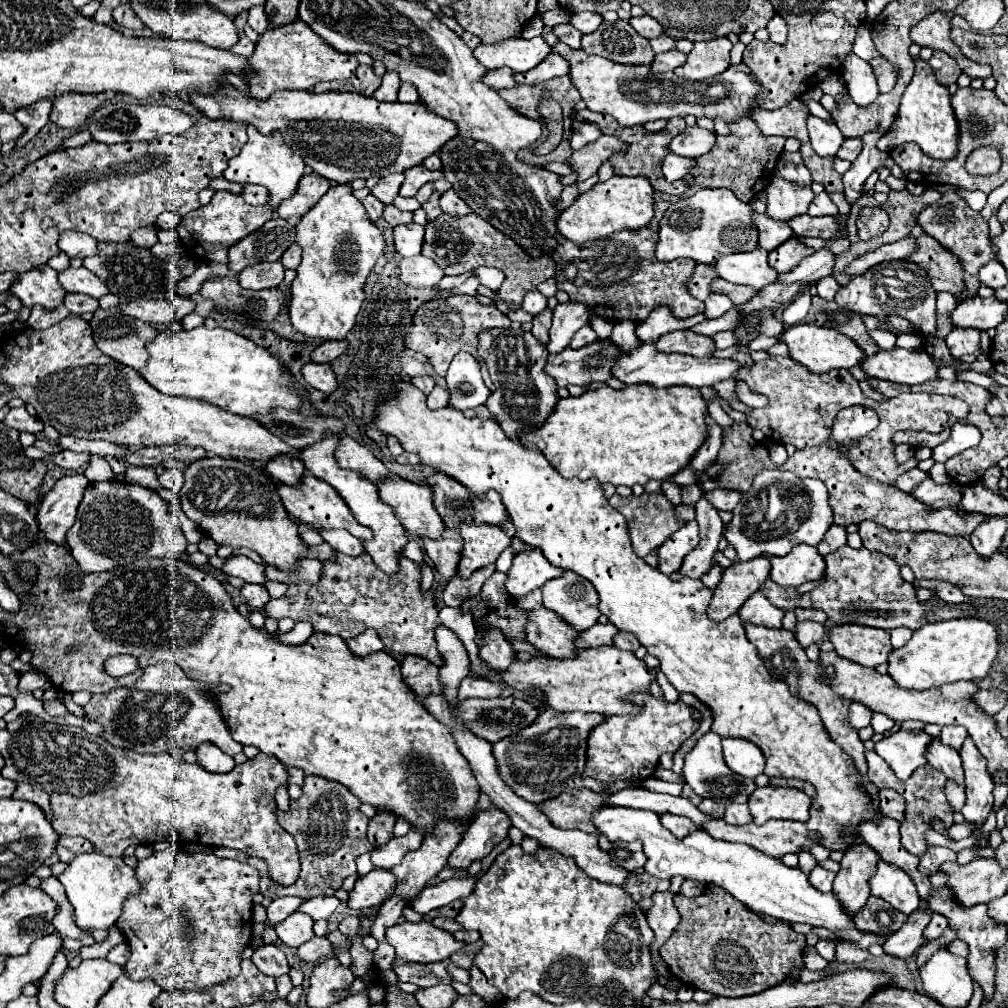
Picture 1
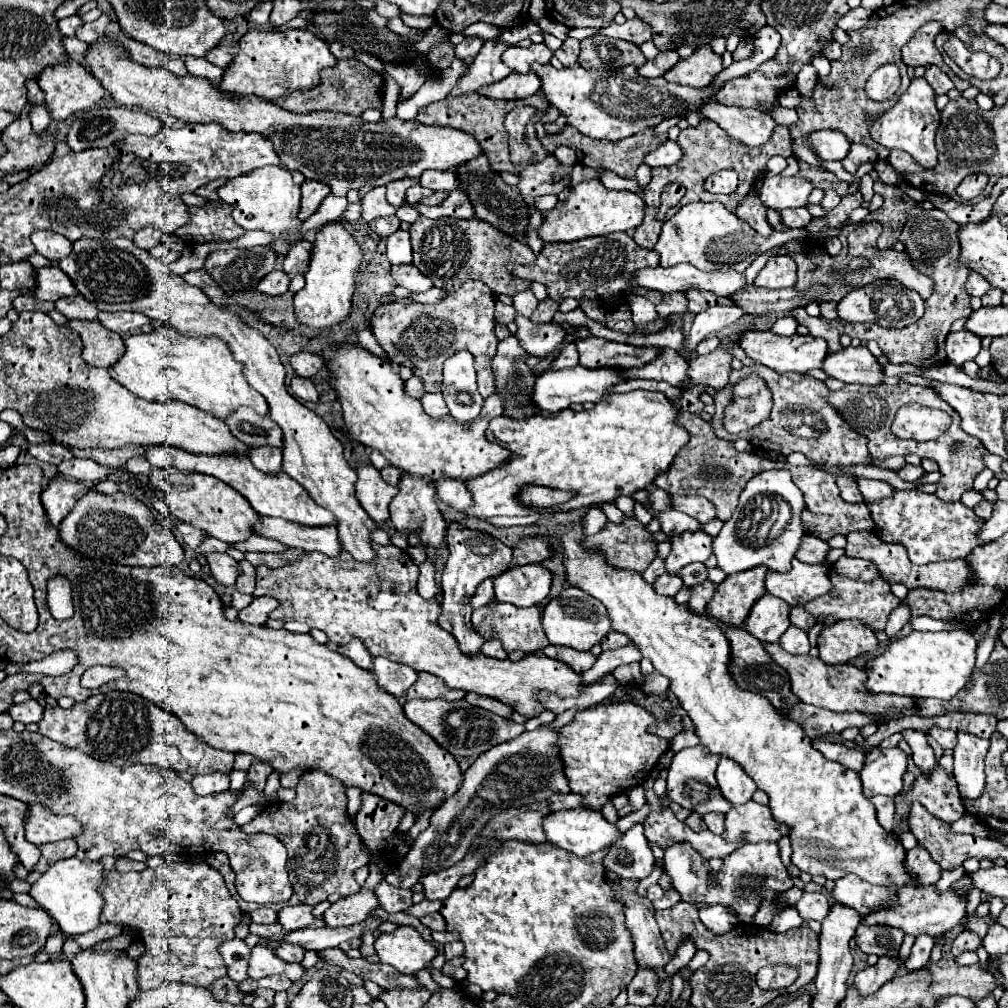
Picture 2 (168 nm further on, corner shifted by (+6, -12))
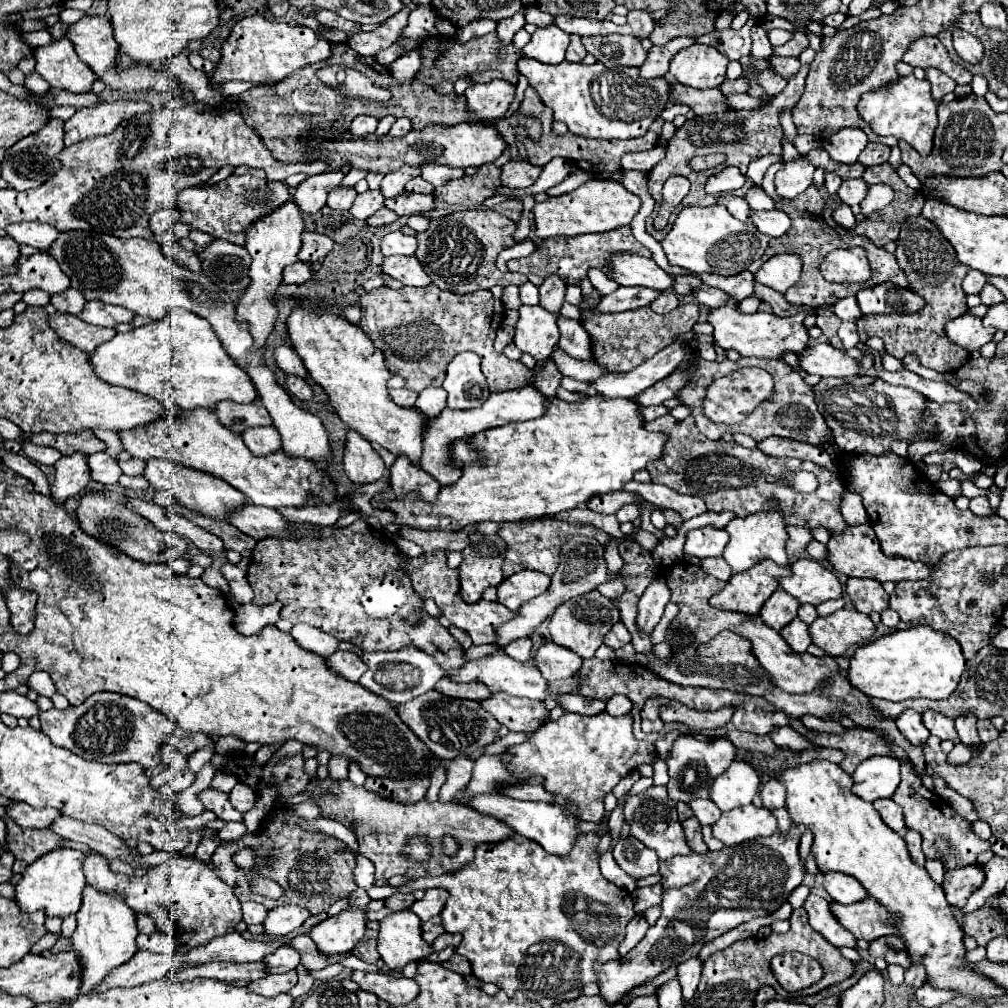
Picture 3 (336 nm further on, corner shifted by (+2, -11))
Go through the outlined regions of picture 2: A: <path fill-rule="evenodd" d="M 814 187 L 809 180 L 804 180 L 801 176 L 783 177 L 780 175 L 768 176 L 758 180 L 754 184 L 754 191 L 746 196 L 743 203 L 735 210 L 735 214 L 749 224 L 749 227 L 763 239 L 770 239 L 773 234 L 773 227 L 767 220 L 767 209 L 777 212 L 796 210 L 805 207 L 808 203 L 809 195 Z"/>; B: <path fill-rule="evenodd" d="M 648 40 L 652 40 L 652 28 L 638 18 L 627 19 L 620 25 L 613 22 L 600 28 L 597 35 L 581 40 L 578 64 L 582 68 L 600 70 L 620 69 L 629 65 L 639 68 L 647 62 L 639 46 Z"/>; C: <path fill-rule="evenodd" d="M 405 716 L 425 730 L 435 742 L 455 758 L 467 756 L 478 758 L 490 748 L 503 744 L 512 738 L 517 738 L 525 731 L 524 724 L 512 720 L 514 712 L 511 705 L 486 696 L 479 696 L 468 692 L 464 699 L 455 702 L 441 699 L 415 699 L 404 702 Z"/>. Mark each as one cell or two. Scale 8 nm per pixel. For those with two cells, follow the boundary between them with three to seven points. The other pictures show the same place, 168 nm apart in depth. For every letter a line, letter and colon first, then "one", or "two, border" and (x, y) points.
A: two, border (762, 179), (758, 190), (758, 198), (768, 208)
B: two, border (598, 33), (624, 39), (638, 46)
C: two, border (464, 698), (468, 703), (475, 706), (511, 718)

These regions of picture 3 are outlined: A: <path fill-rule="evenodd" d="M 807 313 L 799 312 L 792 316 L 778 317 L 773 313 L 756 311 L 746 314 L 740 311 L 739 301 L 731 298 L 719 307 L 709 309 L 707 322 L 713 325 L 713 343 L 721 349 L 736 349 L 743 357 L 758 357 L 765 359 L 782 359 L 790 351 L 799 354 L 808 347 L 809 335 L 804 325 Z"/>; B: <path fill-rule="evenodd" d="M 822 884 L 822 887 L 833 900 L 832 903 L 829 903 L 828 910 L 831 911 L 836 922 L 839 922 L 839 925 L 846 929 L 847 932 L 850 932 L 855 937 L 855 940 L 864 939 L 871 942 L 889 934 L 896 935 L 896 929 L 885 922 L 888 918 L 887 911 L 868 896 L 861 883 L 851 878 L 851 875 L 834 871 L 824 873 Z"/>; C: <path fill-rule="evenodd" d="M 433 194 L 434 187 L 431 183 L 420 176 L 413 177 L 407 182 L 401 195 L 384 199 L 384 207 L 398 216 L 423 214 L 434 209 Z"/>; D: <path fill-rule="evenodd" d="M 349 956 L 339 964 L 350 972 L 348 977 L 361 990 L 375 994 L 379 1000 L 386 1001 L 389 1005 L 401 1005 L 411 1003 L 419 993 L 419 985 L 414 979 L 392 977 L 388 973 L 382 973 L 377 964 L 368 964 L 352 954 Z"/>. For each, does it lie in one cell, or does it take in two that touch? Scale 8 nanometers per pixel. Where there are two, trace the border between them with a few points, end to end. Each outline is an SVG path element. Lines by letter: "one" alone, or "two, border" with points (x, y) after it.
A: one
B: two, border (867, 897), (860, 898), (849, 904), (833, 901)
C: two, border (404, 191), (430, 193), (432, 195)
D: two, border (350, 972), (353, 969), (365, 972), (380, 972)

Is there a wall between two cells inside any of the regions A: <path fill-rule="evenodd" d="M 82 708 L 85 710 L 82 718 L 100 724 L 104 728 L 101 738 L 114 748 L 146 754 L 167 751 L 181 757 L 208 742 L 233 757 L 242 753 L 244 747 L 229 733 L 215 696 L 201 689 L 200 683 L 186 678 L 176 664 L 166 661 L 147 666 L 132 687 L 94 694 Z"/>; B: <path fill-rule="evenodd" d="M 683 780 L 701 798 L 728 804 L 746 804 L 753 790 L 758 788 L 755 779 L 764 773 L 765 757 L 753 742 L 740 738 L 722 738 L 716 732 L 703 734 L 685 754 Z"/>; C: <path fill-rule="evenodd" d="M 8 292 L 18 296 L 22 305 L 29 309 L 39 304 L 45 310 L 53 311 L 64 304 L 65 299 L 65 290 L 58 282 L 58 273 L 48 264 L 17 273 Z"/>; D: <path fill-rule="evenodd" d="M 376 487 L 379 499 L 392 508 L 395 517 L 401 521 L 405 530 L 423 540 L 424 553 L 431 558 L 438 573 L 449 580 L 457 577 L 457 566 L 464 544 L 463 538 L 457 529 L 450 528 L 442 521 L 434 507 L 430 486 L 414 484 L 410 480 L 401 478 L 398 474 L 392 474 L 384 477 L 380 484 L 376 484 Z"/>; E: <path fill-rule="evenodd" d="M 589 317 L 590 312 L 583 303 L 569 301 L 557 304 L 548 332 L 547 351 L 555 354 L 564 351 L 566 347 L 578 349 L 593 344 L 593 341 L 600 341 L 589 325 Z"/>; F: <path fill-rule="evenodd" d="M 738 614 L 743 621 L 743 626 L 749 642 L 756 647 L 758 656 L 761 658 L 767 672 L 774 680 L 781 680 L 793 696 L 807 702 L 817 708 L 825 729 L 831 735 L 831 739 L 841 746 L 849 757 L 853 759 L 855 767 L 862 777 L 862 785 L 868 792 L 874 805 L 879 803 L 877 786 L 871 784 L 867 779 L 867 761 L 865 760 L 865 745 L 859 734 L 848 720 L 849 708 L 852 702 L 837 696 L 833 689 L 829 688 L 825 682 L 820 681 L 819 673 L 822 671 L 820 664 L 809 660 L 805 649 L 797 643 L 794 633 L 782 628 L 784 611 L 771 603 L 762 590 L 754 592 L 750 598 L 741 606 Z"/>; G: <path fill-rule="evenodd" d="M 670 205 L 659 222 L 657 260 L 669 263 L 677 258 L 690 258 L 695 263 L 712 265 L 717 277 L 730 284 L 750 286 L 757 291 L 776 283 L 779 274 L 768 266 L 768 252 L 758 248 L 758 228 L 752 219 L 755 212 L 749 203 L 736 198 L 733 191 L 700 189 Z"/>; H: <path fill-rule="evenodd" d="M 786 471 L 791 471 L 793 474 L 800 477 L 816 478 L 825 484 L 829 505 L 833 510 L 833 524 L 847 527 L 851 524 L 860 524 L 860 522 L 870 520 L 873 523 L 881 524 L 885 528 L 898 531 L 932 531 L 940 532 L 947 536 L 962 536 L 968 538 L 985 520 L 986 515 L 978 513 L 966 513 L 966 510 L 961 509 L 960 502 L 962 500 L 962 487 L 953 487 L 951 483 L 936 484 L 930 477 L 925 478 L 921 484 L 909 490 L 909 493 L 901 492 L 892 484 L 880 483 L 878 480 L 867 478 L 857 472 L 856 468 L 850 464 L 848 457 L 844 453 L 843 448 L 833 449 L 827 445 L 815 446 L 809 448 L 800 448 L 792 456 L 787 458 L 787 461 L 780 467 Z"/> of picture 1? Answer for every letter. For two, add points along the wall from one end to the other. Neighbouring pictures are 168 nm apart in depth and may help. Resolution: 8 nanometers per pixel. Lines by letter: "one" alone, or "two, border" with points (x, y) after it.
A: one
B: two, border (722, 738), (721, 751), (726, 765), (739, 776), (753, 780)
C: one
D: two, border (445, 524), (443, 526), (443, 533), (438, 538), (427, 535), (420, 538)
E: two, border (588, 323), (583, 325), (572, 336), (568, 341), (569, 346)
F: two, border (743, 621), (746, 620), (756, 625), (771, 628), (781, 627)
G: two, border (757, 248), (750, 251), (723, 254), (711, 264)
H: two, border (907, 493), (932, 510), (940, 507), (950, 507), (965, 514)

